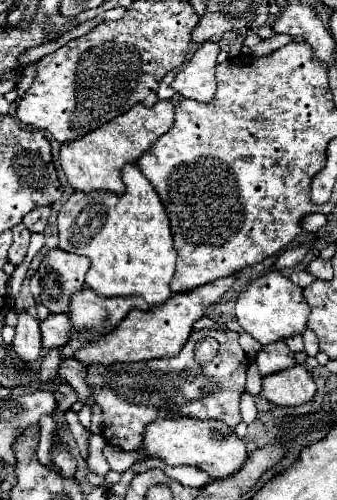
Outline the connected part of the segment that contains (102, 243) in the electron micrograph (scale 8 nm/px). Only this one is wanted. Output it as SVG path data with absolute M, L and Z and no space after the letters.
M126 165L122 169L122 181L126 183L124 195L74 191L68 197L58 213L58 247L90 259L92 267L86 273L86 285L98 295L138 295L150 305L162 305L172 295L170 279L176 267L170 221L156 189L136 165Z

